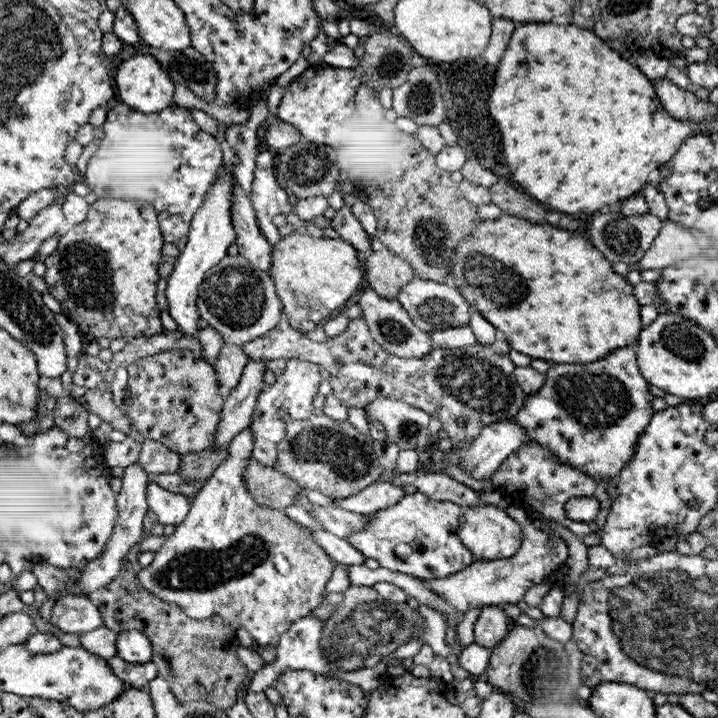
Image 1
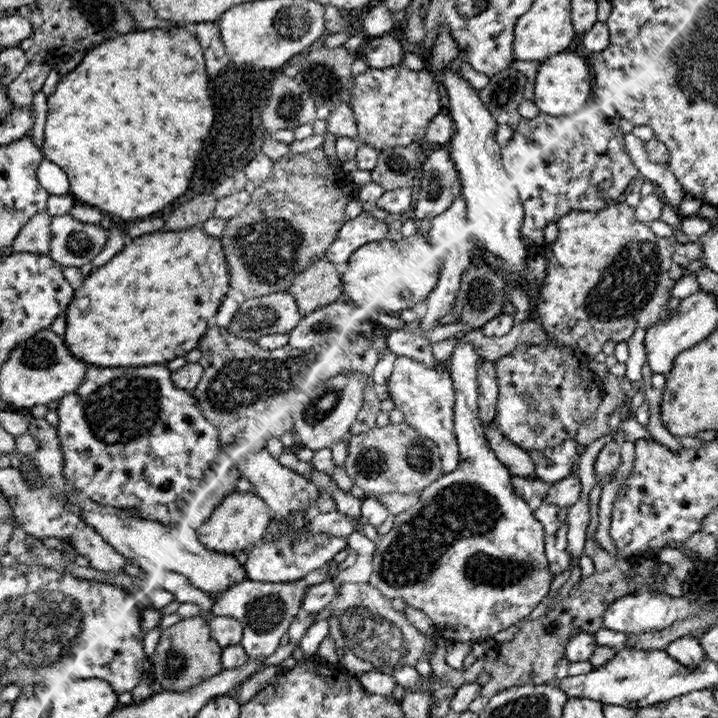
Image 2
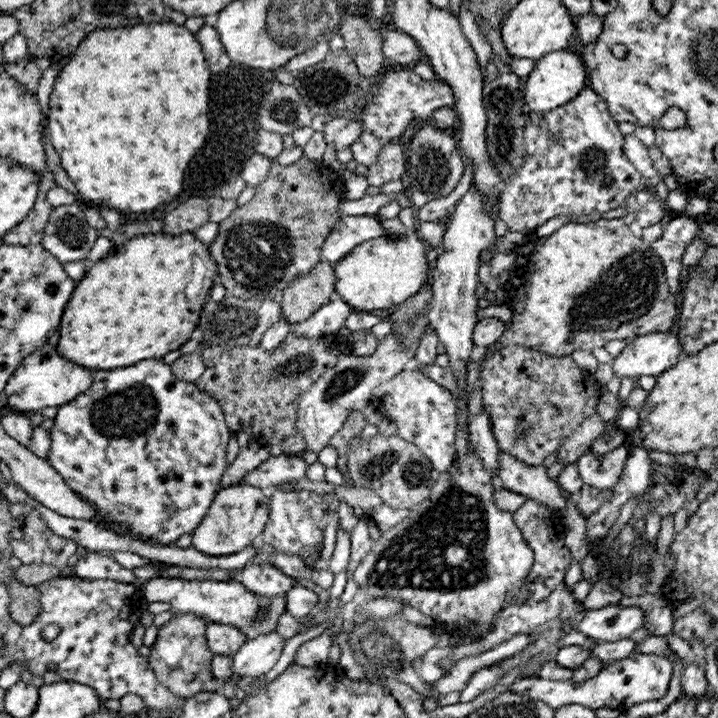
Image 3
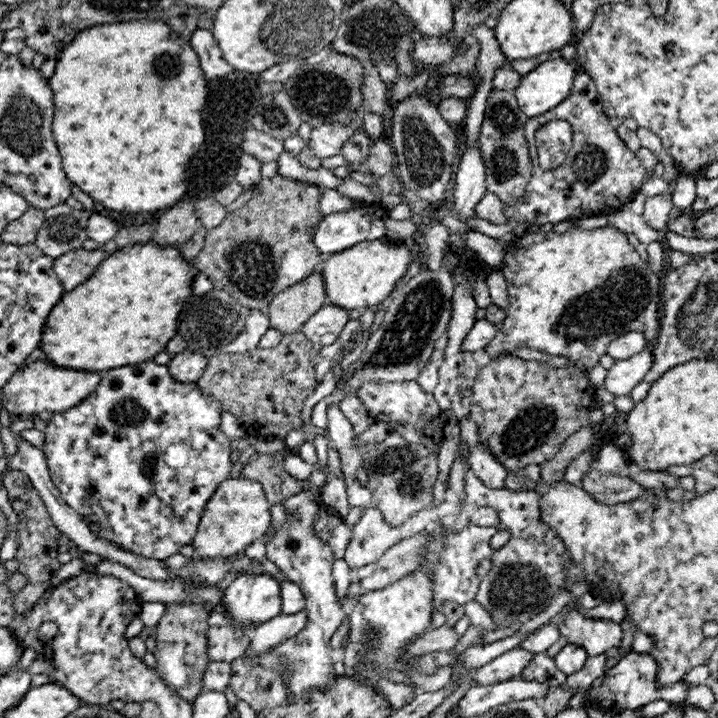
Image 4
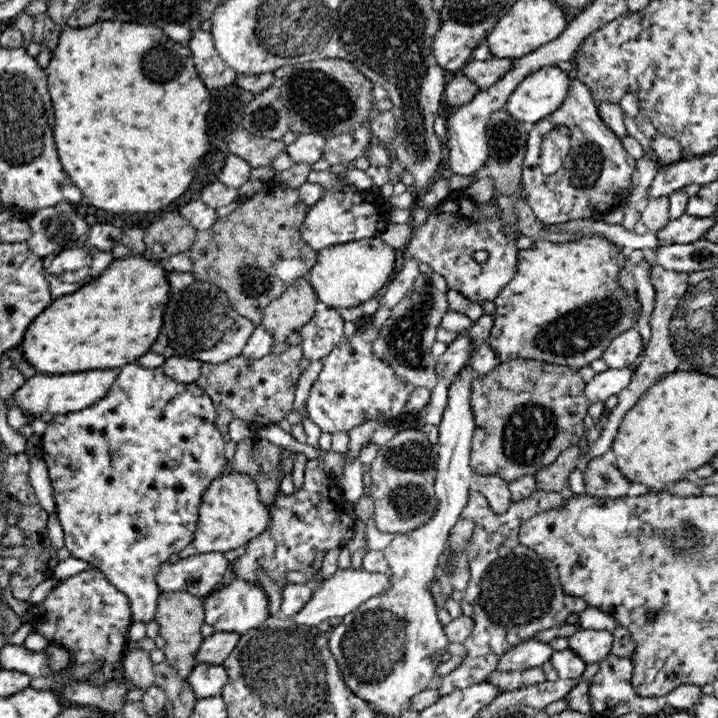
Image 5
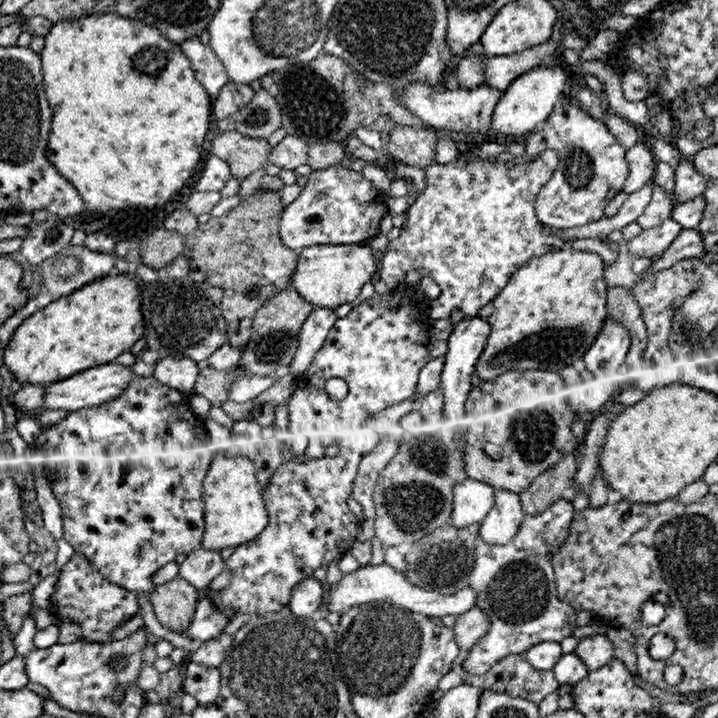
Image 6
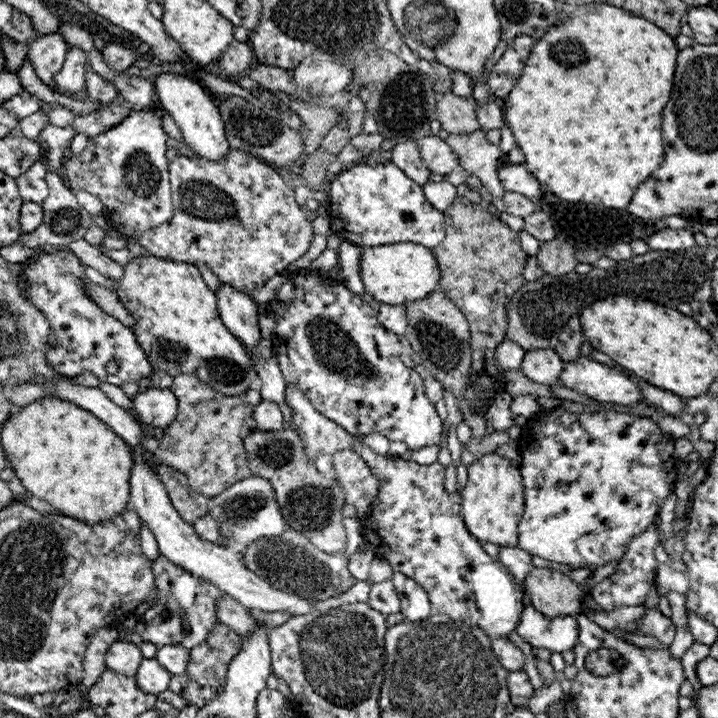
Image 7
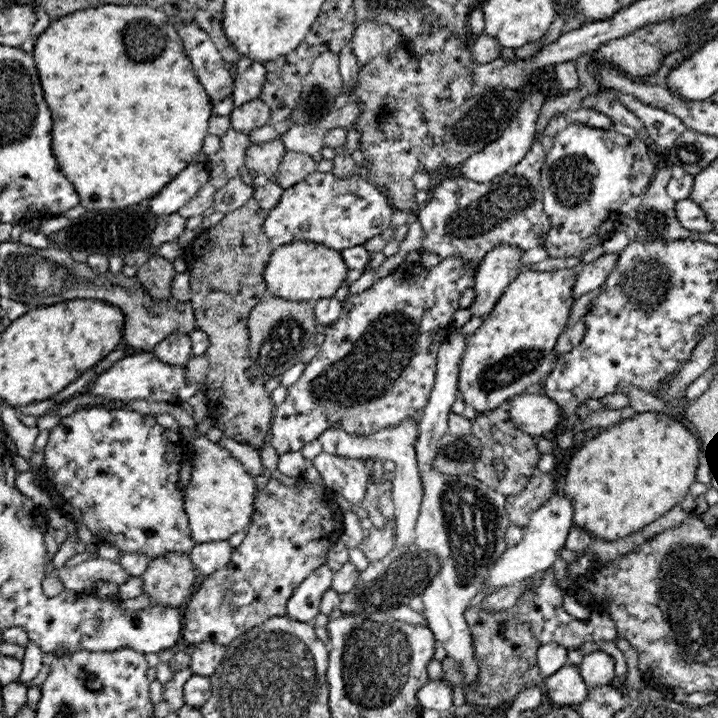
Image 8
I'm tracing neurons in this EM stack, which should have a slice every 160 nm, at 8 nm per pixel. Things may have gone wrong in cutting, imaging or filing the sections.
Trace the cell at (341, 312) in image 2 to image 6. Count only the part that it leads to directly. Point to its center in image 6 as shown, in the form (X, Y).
(318, 325)

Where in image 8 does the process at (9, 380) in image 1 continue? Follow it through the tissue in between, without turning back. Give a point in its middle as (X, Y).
(634, 471)

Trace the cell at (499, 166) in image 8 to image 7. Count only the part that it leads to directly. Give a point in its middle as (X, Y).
(186, 100)

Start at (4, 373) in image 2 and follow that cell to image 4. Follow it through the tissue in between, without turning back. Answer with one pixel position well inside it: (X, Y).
(41, 388)

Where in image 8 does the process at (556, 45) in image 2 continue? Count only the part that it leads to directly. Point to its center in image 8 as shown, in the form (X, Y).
(516, 17)

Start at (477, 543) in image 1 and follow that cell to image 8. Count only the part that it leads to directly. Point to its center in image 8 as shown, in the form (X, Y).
(219, 499)

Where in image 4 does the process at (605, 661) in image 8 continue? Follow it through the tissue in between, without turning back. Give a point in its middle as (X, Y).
(595, 636)

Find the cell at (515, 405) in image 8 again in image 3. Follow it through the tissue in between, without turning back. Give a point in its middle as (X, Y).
(651, 355)

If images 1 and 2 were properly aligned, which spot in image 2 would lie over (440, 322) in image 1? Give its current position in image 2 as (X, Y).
(274, 325)

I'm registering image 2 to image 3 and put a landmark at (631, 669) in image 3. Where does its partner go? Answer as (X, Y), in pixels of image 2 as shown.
(634, 666)

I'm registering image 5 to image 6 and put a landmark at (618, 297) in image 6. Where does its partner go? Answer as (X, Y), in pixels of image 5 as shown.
(622, 296)

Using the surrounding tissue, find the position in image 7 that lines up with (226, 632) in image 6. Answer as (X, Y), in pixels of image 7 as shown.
(495, 633)

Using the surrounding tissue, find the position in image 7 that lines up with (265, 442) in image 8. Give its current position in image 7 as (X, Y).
(452, 442)

